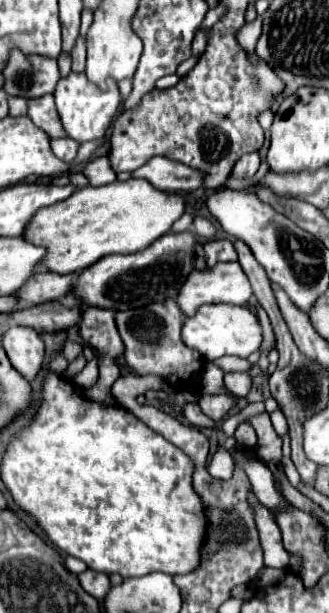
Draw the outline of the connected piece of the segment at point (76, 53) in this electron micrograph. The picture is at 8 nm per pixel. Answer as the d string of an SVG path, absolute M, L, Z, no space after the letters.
M83 36L77 38L77 44L73 46L71 56L73 56L73 70L75 72L85 70L85 38Z

